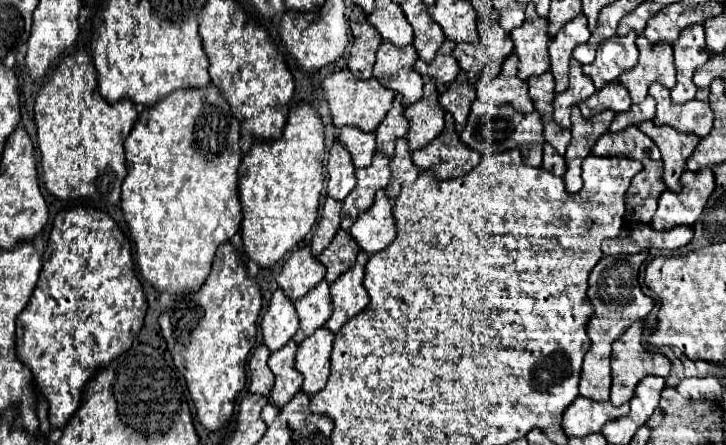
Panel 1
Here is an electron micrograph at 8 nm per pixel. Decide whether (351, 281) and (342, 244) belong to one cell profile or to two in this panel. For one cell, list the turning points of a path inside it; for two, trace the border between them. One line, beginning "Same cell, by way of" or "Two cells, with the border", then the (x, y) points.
Two cells, with the border (329, 285), (332, 285), (342, 274), (345, 274), (352, 268), (356, 263), (359, 251)

